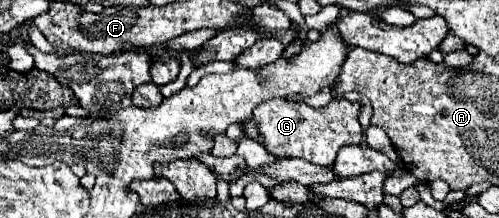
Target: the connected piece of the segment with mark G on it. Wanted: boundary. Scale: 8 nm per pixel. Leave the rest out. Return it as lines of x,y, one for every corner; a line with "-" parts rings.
284,98
268,100
254,110
254,120
244,124
244,130
250,138
258,140
258,134
264,138
264,146
278,158
304,158
312,164
332,166
336,154
346,144
360,144
362,126
358,122
360,106
348,100
330,100
324,108
310,108
306,104
288,102

